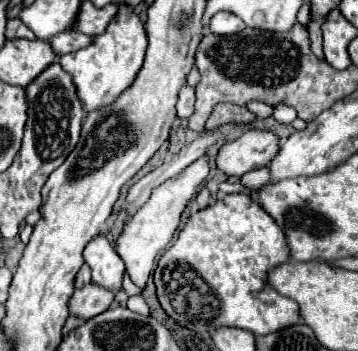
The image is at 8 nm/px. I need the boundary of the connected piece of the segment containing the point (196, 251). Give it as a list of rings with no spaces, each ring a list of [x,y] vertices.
[[[226,195],[222,201],[214,201],[206,209],[190,215],[176,243],[160,257],[160,263],[154,271],[156,295],[162,309],[178,325],[196,333],[210,333],[210,329],[218,327],[238,327],[254,335],[276,333],[280,329],[302,323],[298,303],[280,295],[268,283],[268,271],[286,261],[290,261],[290,247],[286,243],[284,231],[276,225],[276,221],[250,195]]]

